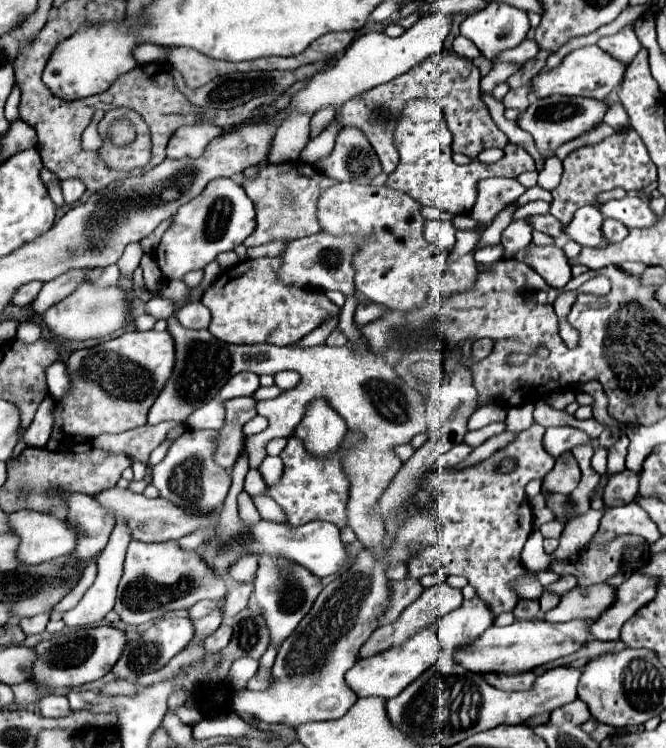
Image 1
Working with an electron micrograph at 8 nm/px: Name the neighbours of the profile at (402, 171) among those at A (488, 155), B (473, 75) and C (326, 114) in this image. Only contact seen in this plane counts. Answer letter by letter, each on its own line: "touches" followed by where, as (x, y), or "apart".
A: touches (491, 162)
B: touches (400, 118)
C: apart

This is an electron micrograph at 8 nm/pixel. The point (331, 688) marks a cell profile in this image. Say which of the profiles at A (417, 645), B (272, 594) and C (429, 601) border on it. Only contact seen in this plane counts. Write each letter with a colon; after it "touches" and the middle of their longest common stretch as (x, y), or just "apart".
A: touches (346, 681)
B: touches (302, 619)
C: touches (366, 640)

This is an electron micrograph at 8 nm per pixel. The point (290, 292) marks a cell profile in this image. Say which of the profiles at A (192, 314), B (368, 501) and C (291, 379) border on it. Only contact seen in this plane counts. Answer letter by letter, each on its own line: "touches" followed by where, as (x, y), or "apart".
A: touches (209, 311)
B: touches (248, 344)
C: apart

